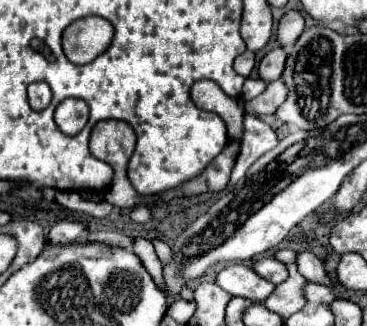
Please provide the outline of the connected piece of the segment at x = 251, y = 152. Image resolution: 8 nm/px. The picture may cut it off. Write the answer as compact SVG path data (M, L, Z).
M245 116L243 124L245 126L243 126L243 136L241 136L241 152L237 156L237 162L235 162L235 168L233 168L233 174L231 174L233 184L239 182L239 178L245 176L249 166L259 156L263 156L265 152L269 152L271 148L277 146L277 134L261 118Z

